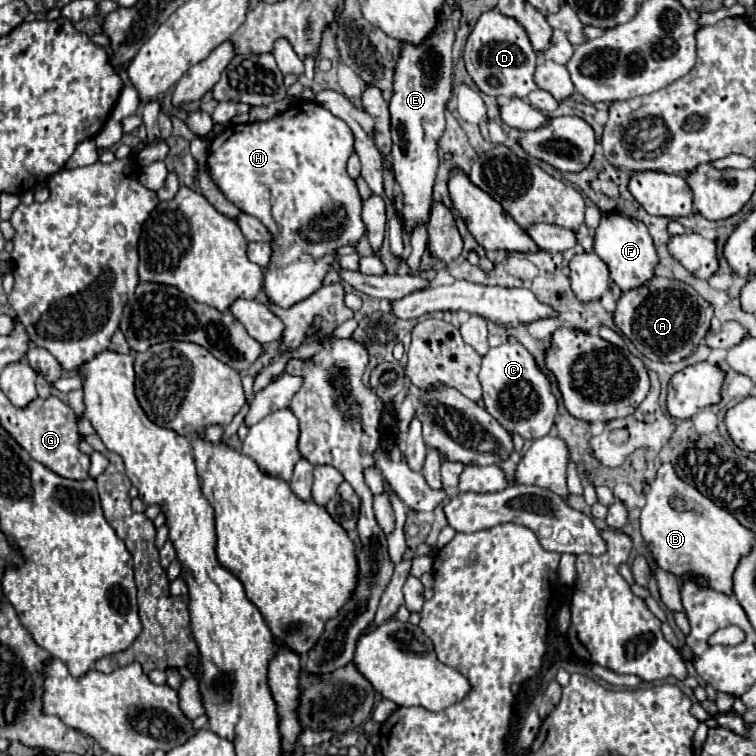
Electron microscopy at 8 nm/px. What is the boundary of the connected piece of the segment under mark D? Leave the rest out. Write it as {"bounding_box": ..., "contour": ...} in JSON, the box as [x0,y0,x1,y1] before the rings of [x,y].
{"bounding_box":[464,10,538,98],"contour":[[[496,10],[484,12],[478,18],[464,46],[464,62],[478,90],[488,96],[526,98],[532,90],[536,90],[534,84],[534,68],[538,64],[536,52],[532,50],[524,28],[516,20],[502,16]]]}

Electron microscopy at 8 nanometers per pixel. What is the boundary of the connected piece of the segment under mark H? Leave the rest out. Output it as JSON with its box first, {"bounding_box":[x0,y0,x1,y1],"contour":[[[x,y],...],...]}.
{"bounding_box":[208,100,366,308],"contour":[[[298,100],[294,106],[290,106],[286,112],[266,120],[266,122],[248,122],[248,124],[232,124],[228,126],[222,134],[218,134],[212,142],[210,142],[210,148],[208,148],[208,172],[210,172],[210,178],[214,180],[214,184],[222,190],[222,194],[234,204],[238,206],[244,214],[250,214],[254,218],[258,218],[274,236],[272,240],[272,260],[270,264],[266,266],[266,272],[264,272],[264,294],[268,296],[270,302],[274,302],[276,306],[280,308],[290,308],[302,300],[306,300],[310,294],[314,294],[320,286],[322,286],[322,280],[326,276],[326,272],[330,270],[330,264],[336,260],[336,250],[340,246],[346,246],[346,244],[356,244],[366,228],[364,228],[364,222],[362,222],[362,216],[360,216],[360,210],[362,210],[362,200],[358,196],[358,188],[356,188],[356,182],[348,176],[346,172],[346,162],[350,158],[350,154],[354,154],[354,134],[352,130],[348,128],[348,124],[340,118],[336,118],[332,112],[328,112],[326,108],[322,108],[320,104],[316,102],[306,102],[306,100]]]}

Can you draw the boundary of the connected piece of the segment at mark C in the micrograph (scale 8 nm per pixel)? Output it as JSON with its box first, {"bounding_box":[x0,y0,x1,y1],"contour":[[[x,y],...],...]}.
{"bounding_box":[478,342,556,440],"contour":[[[504,342],[496,348],[490,348],[486,356],[482,356],[482,366],[478,380],[482,384],[482,400],[484,408],[512,434],[520,434],[524,440],[536,440],[550,432],[556,416],[556,398],[550,388],[550,380],[538,370],[532,354],[520,342]]]}

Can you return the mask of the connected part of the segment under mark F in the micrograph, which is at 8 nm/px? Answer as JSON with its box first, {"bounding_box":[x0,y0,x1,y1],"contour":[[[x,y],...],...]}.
{"bounding_box":[592,212,658,290],"contour":[[[618,212],[604,214],[600,218],[598,228],[592,234],[594,238],[594,252],[600,260],[608,266],[610,278],[620,286],[620,290],[632,290],[642,286],[650,276],[654,276],[654,268],[658,266],[658,256],[652,244],[652,238],[642,222],[630,216],[622,216]]]}

